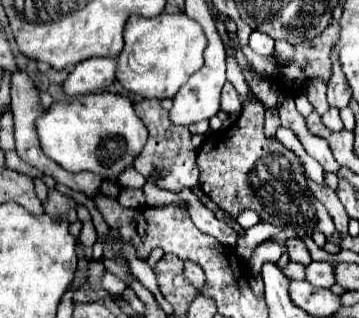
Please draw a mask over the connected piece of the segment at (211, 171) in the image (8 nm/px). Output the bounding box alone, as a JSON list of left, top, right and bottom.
[199,98,341,242]

